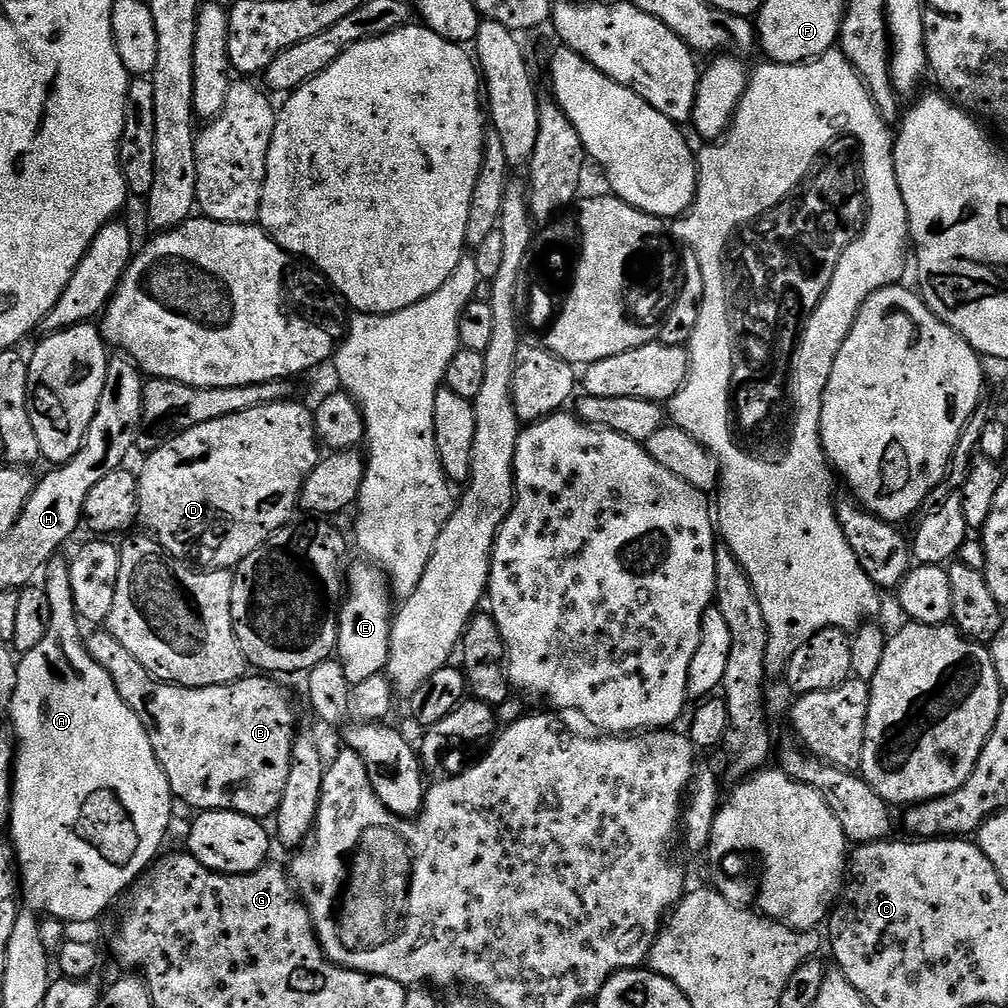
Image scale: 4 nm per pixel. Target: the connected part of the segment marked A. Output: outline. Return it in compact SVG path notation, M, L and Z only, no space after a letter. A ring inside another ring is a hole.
M57 554L57 555L55 555L55 556L53 556L53 557L52 557L52 559L51 559L51 560L49 560L49 561L48 561L48 563L47 563L47 565L46 565L46 576L47 576L47 572L48 572L48 581L46 581L46 582L44 582L44 581L43 581L43 584L42 584L42 587L43 587L43 589L44 589L44 593L45 593L45 594L46 594L46 598L50 598L50 630L46 630L46 638L42 638L42 642L38 642L38 646L34 646L34 650L30 650L30 651L29 651L29 652L25 652L25 653L23 653L23 655L21 655L21 656L20 656L20 657L19 657L19 660L18 660L18 663L17 663L17 666L16 666L16 685L15 685L15 686L14 686L14 690L13 690L13 691L12 691L12 706L11 706L11 709L10 709L10 727L11 727L11 730L12 730L12 734L13 734L13 737L14 737L14 775L13 775L13 778L12 778L12 811L11 811L11 813L10 813L10 825L11 825L11 824L12 824L12 840L11 840L11 839L10 839L10 844L11 844L11 847L12 847L12 848L13 848L13 849L14 849L14 860L15 860L15 863L16 863L16 864L17 864L17 865L18 865L18 876L19 876L19 879L20 879L20 876L21 876L21 878L22 878L22 879L24 879L24 888L23 888L23 884L22 884L22 900L23 900L23 903L24 903L24 900L25 900L25 902L26 902L26 903L28 903L28 904L29 904L29 906L30 906L30 907L32 907L32 908L33 908L33 910L34 910L34 911L36 911L36 912L44 912L44 913L40 913L40 914L47 914L47 915L48 915L48 916L49 916L49 917L51 917L51 919L53 919L53 920L62 920L62 921L65 921L65 922L67 922L67 923L68 923L68 924L69 924L69 925L72 925L72 924L84 924L84 923L86 923L86 922L87 922L87 920L96 920L96 919L98 919L98 918L99 918L99 916L100 916L100 915L102 915L102 914L103 914L103 912L104 912L104 911L106 911L106 910L107 910L107 908L108 908L108 907L110 907L110 906L111 906L111 904L112 904L112 900L116 900L116 899L118 899L118 898L119 898L119 896L120 896L120 895L122 895L122 894L123 894L123 892L124 892L124 891L125 891L125 892L124 892L124 895L125 895L125 893L127 893L127 892L128 892L128 891L129 891L129 889L131 889L131 888L132 888L132 887L133 887L133 885L135 885L135 883L136 883L136 881L137 881L137 880L139 880L139 879L140 879L140 877L141 877L141 876L143 876L143 875L144 875L144 873L145 873L145 872L147 872L147 871L148 871L148 869L149 869L149 867L150 867L150 865L151 865L151 864L152 864L152 863L153 863L153 861L155 861L155 860L156 860L156 859L157 859L157 857L159 857L159 856L160 856L160 855L161 855L161 852L162 852L162 849L160 849L160 847L162 847L162 846L163 846L163 844L164 844L164 835L166 835L166 834L167 834L167 832L168 832L168 827L170 827L170 826L171 826L171 824L172 824L172 803L174 803L174 797L173 797L173 794L172 794L172 787L171 787L171 786L170 786L170 782L169 782L169 781L168 781L168 779L167 779L167 778L166 778L166 774L165 774L165 773L164 773L164 771L163 771L163 770L162 770L162 766L161 766L161 765L160 765L160 763L159 763L159 762L158 762L158 758L157 758L157 757L156 757L156 755L155 755L155 754L154 754L154 746L150 746L150 738L149 738L149 737L148 737L148 732L147 732L147 731L146 731L146 730L145 730L145 729L144 729L144 727L143 727L143 726L142 726L142 722L141 722L141 721L140 721L140 719L139 719L139 718L138 718L138 714L134 714L134 710L130 710L130 706L126 706L126 702L125 702L125 701L124 701L124 700L123 700L123 699L122 699L122 698L121 698L121 696L120 696L120 695L119 695L119 694L118 694L118 690L117 690L117 689L116 689L116 687L115 687L115 686L114 686L114 682L113 682L113 681L112 681L112 679L111 679L111 678L110 678L110 674L106 674L106 670L105 670L105 669L104 669L104 668L103 668L103 667L102 667L102 666L98 666L98 662L94 662L94 658L93 658L93 657L92 657L92 656L91 656L91 654L89 654L89 653L88 653L88 645L87 645L87 643L86 643L86 640L85 640L85 637L84 637L84 636L83 636L83 635L82 635L82 636L81 636L81 637L80 637L80 628L79 628L79 626L80 626L80 627L81 627L81 624L82 624L82 621L81 621L81 619L80 619L80 617L79 617L79 616L77 616L77 615L76 615L76 607L75 607L75 606L74 606L74 590L70 590L70 570L69 570L69 569L68 569L68 566L69 566L69 561L68 561L68 560L67 560L67 559L65 559L65 560L63 560L63 558L62 558L62 557L63 557L63 555L60 555L60 554Z

